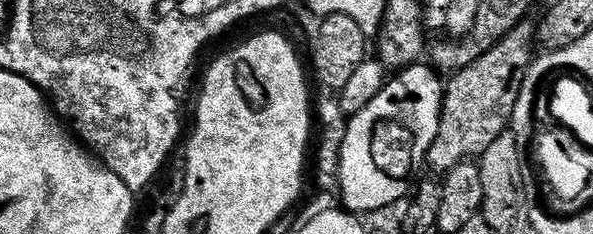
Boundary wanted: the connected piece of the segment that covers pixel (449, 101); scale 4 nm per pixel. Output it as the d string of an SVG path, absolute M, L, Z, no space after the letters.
M528 21L519 23L506 38L496 42L494 49L455 72L449 78L452 80L447 80L438 133L426 156L426 163L434 170L447 173L459 163L475 160L484 155L504 131L509 130L518 93L534 62L533 39L533 24Z

